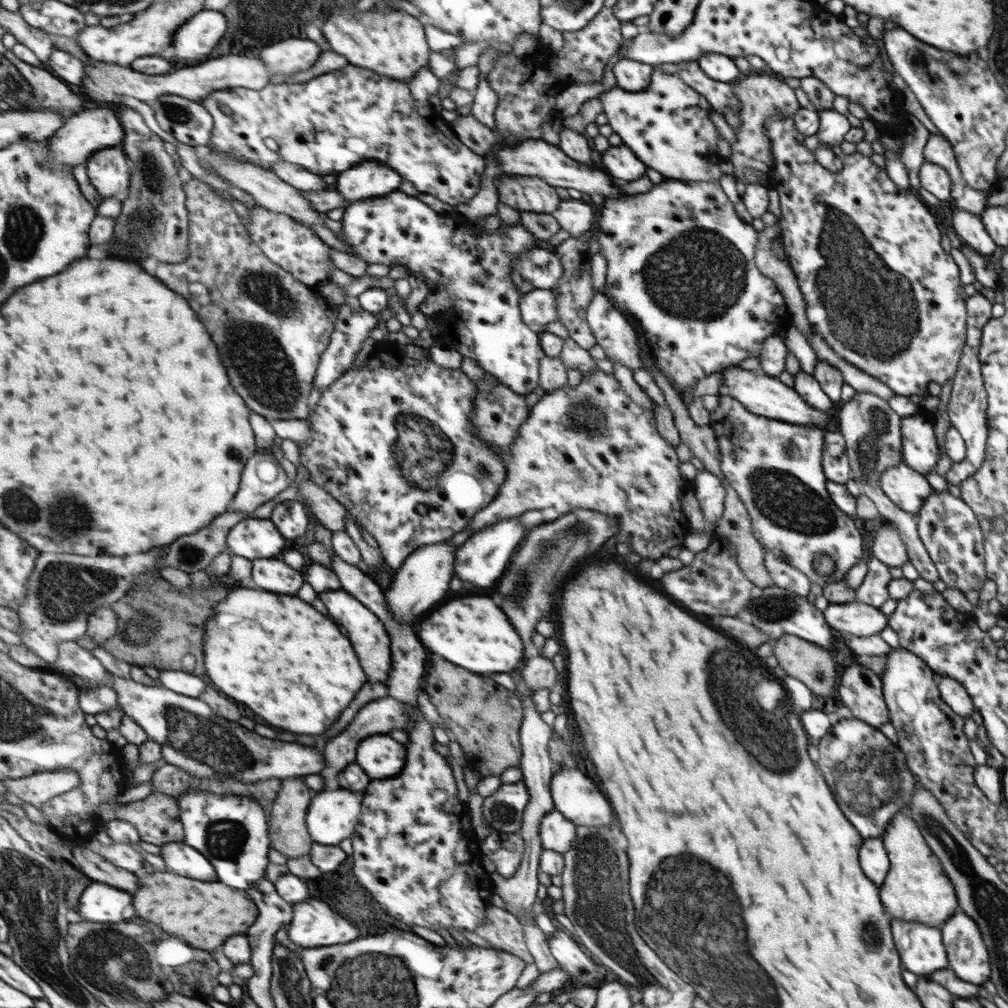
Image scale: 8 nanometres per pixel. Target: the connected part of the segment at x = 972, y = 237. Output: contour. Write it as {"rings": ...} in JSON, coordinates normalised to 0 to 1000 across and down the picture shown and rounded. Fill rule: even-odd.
{"rings":[[[946,205],[944,209],[944,224],[942,227],[955,238],[956,243],[963,244],[971,252],[983,252],[987,248],[987,242],[983,240],[984,236],[979,234],[976,224],[973,224],[971,213]]]}

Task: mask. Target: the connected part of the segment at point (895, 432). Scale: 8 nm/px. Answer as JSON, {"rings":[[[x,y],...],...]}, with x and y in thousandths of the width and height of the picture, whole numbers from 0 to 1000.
{"rings":[[[848,390],[837,399],[830,411],[830,425],[837,434],[840,446],[843,474],[854,484],[855,478],[872,482],[874,469],[895,458],[893,428],[894,413],[870,392]]]}

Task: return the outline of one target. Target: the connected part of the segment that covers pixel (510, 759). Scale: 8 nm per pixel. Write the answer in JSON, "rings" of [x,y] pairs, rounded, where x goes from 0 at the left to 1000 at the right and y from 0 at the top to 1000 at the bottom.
{"rings":[[[443,655],[426,658],[423,665],[421,679],[423,687],[434,702],[441,719],[452,731],[457,739],[467,762],[475,766],[477,772],[493,770],[502,762],[515,758],[515,735],[517,697],[507,687],[507,694],[503,690],[503,684],[495,687],[495,679],[485,671],[469,669],[457,661],[451,661]]]}

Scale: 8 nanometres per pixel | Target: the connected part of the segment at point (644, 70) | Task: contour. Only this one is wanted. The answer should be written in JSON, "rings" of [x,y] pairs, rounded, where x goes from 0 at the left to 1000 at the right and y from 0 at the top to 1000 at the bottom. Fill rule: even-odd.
{"rings":[[[616,59],[607,68],[610,85],[618,90],[638,90],[646,81],[647,69],[644,63]]]}

